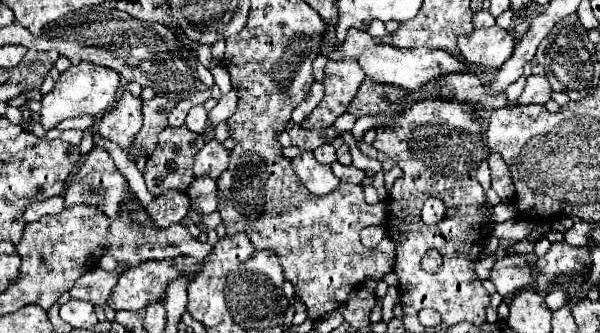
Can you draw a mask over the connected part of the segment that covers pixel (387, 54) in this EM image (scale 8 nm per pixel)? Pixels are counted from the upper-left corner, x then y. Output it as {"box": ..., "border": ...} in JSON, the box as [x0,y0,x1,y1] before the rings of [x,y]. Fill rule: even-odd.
{"box":[320,25,480,91],"border":[[[328,25],[328,31],[326,31],[326,37],[324,37],[324,47],[320,49],[322,55],[326,55],[328,59],[332,61],[340,61],[340,59],[356,59],[360,63],[360,67],[364,69],[364,73],[374,79],[376,83],[390,83],[390,85],[396,85],[396,87],[404,87],[408,91],[416,91],[420,87],[424,87],[428,81],[440,77],[440,75],[446,75],[446,73],[452,73],[452,71],[474,71],[476,75],[480,75],[480,67],[470,67],[466,61],[462,59],[456,59],[456,55],[448,53],[448,51],[432,51],[428,47],[420,47],[420,49],[396,49],[394,45],[388,45],[388,43],[378,43],[374,41],[366,31],[348,31],[346,35],[346,41],[344,43],[336,43],[334,39],[334,27]]]}

